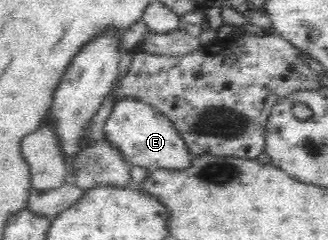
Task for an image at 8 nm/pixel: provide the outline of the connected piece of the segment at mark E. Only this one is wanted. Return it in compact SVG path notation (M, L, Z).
M135 99L120 100L106 119L103 131L106 138L124 154L128 163L148 169L184 170L192 167L192 153L171 119Z

